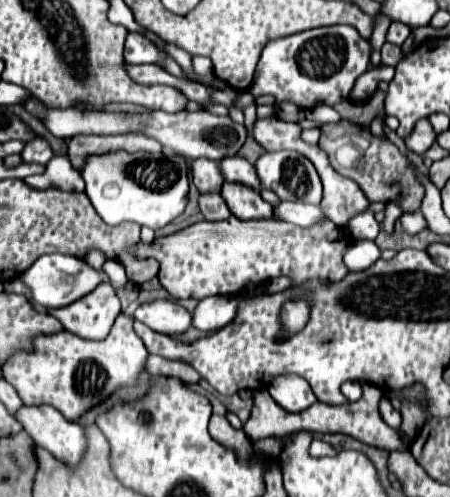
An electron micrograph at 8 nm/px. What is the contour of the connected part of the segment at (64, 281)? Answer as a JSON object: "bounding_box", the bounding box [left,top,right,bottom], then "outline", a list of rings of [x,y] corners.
{"bounding_box":[19,253,107,309],"outline":[[[49,253],[45,257],[39,257],[25,273],[21,273],[19,279],[29,287],[35,303],[47,309],[57,309],[77,301],[83,293],[91,293],[101,281],[107,281],[107,275],[95,271],[85,261],[77,261],[75,257],[67,257],[63,253]]]}

